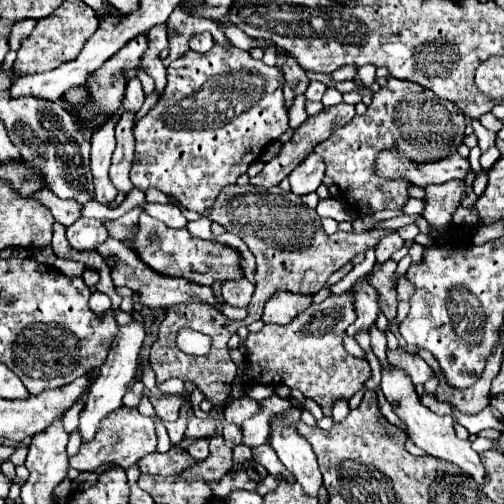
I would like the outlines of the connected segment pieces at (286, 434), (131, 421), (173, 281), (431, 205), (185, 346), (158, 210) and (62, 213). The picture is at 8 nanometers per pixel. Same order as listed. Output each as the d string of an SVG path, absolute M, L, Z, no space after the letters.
M274 425L270 445L280 457L282 465L294 475L296 483L300 483L310 497L318 497L322 487L322 473L310 443L294 433L294 425Z
M122 405L106 419L106 425L102 425L102 433L98 433L98 437L94 441L80 445L80 451L70 459L70 467L78 469L78 471L94 471L102 463L114 461L122 469L128 469L136 461L140 461L142 455L148 455L152 451L156 451L156 431L154 431L152 419L141 415L137 408Z
M108 237L102 245L96 247L96 251L104 257L104 259L112 259L112 281L114 285L126 285L130 287L132 291L138 291L142 295L142 303L146 307L168 307L168 305L174 305L174 303L182 303L182 301L188 301L188 297L198 297L200 301L206 301L210 305L216 303L214 299L214 293L210 287L204 287L204 285L194 285L190 281L182 281L180 277L166 277L154 269L150 269L134 249L126 247L122 241L114 239L114 237Z
M450 181L442 185L428 185L426 187L426 209L424 219L436 227L442 229L452 223L452 213L460 205L460 199L464 195L464 181Z
M184 327L178 331L176 345L188 355L206 355L210 351L210 337L190 327Z
M144 203L142 205L148 215L160 219L168 227L186 227L188 219L182 215L182 211L176 205L160 205L160 203Z
M42 187L38 191L34 191L30 197L30 201L36 199L40 201L42 205L46 205L50 209L50 213L54 215L56 221L60 221L64 227L70 227L78 217L80 217L80 209L82 205L78 205L76 201L70 201L70 199L58 199L54 193L50 193L50 189Z

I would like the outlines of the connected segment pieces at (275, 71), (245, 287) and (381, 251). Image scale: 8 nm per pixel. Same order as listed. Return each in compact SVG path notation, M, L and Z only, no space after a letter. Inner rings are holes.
M214 43L214 47L208 51L208 53L198 53L198 51L186 51L180 59L176 59L170 67L168 67L168 85L164 89L164 95L162 99L158 101L158 105L154 109L150 109L134 127L134 139L136 139L136 153L134 153L134 165L132 165L132 171L130 171L130 179L134 183L136 189L140 191L148 191L148 189L158 189L166 195L170 195L172 199L176 199L182 207L186 207L188 211L206 211L212 207L212 203L216 201L218 193L230 185L230 183L236 183L236 179L246 173L248 165L252 161L256 161L262 153L262 149L270 143L270 141L276 141L284 131L288 131L288 109L284 105L284 95L282 95L282 87L284 87L284 73L278 69L278 67L268 67L264 61L260 59L254 59L248 51L244 49L238 49L234 45L218 45Z
M248 279L222 283L222 297L232 307L248 307L252 293L254 293L254 285Z
M398 233L382 237L382 241L378 241L378 247L376 247L376 263L382 265L382 263L390 261L392 253L398 251L400 247L404 247L404 239Z

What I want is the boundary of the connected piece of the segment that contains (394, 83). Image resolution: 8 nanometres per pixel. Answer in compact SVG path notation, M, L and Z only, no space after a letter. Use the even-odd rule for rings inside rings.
M394 77L388 79L388 85L382 87L380 91L374 93L372 103L368 105L364 115L356 115L350 123L346 123L342 129L338 129L330 139L322 141L314 151L322 157L322 161L326 163L326 175L340 187L340 197L342 201L356 209L356 211L382 211L382 209L402 209L404 203L408 201L408 187L412 183L404 181L404 179L384 179L376 173L376 155L382 151L390 151L390 149L398 149L398 143L406 141L406 155L410 155L410 161L414 161L412 157L432 157L424 163L432 163L438 161L446 155L452 155L456 151L456 147L462 145L464 139L464 117L462 113L458 113L456 105L450 105L450 101L434 97L434 93L430 93L430 89L422 89L420 85L414 85L410 81L398 81Z

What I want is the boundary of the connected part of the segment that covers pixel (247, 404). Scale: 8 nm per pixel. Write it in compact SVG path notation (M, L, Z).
M244 395L244 397L240 397L240 399L234 399L234 401L228 403L226 409L224 409L226 421L228 421L228 423L234 423L234 425L238 425L238 427L240 427L246 419L258 415L260 411L262 411L260 403L258 403L256 399L252 399L252 397L248 397L248 395Z

